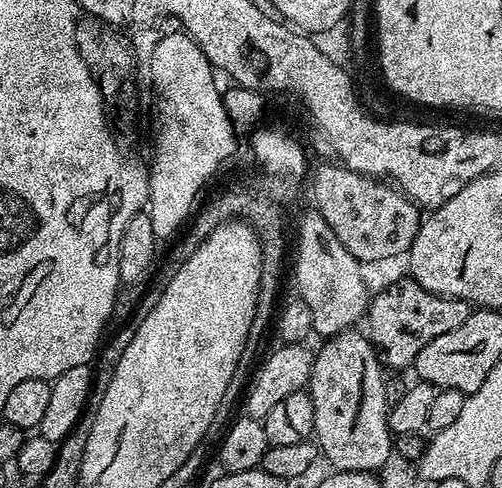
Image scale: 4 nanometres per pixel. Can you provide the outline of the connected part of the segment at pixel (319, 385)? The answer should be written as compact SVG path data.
M346 329L330 335L321 348L316 348L313 368L307 388L311 405L315 405L315 440L323 459L330 463L333 471L380 472L389 454L395 451L395 439L389 429L389 404L384 396L386 376L381 376L383 363L378 352L360 330Z

